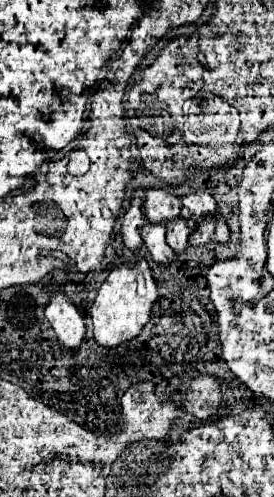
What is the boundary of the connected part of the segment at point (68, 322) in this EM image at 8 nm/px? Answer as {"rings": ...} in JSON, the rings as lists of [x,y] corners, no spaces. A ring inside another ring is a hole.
{"rings":[[[54,293],[46,307],[46,319],[56,331],[60,345],[66,351],[78,351],[86,337],[86,325],[80,311],[66,299],[64,293]]]}

